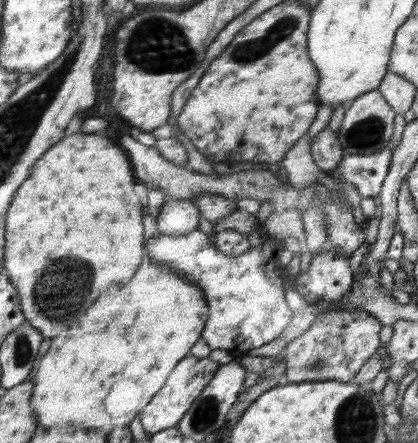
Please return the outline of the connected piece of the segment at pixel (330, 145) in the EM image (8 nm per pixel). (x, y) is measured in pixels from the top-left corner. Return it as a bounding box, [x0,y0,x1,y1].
[310,123,342,172]

